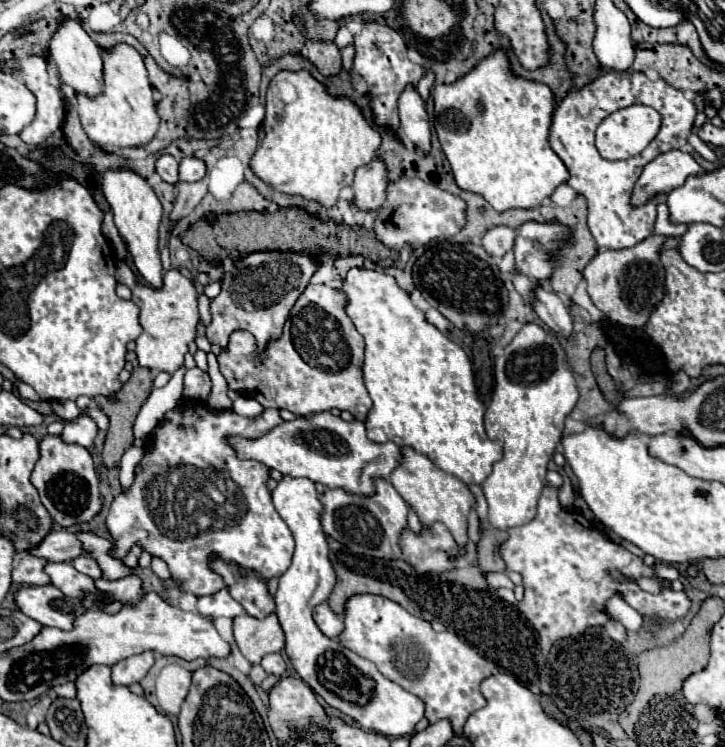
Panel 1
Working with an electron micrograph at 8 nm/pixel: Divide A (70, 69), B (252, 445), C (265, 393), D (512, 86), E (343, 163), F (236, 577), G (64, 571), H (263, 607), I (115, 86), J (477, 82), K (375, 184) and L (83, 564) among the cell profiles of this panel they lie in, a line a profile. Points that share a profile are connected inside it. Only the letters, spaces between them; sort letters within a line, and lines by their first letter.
A
B
C
D J
E
F H
G
I
K
L

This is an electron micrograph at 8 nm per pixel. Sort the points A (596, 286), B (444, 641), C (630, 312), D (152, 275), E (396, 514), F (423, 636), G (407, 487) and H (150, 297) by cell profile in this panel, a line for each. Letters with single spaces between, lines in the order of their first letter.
A C
B F
D
E
G
H

